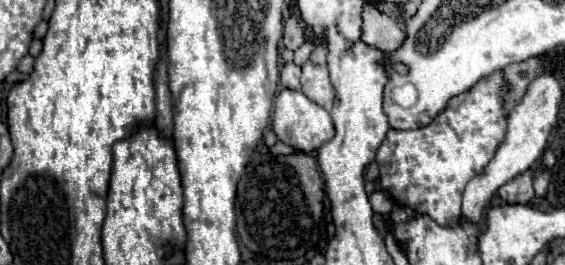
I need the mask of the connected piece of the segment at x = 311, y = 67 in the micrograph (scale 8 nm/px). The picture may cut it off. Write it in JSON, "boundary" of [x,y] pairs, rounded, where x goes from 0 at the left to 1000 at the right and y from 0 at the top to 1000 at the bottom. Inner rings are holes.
{"boundary":[[[566,151],[559,189],[535,249],[535,347],[559,392],[573,400],[577,415],[588,408],[591,385],[591,332],[584,317],[584,287],[577,264],[577,166]]]}

